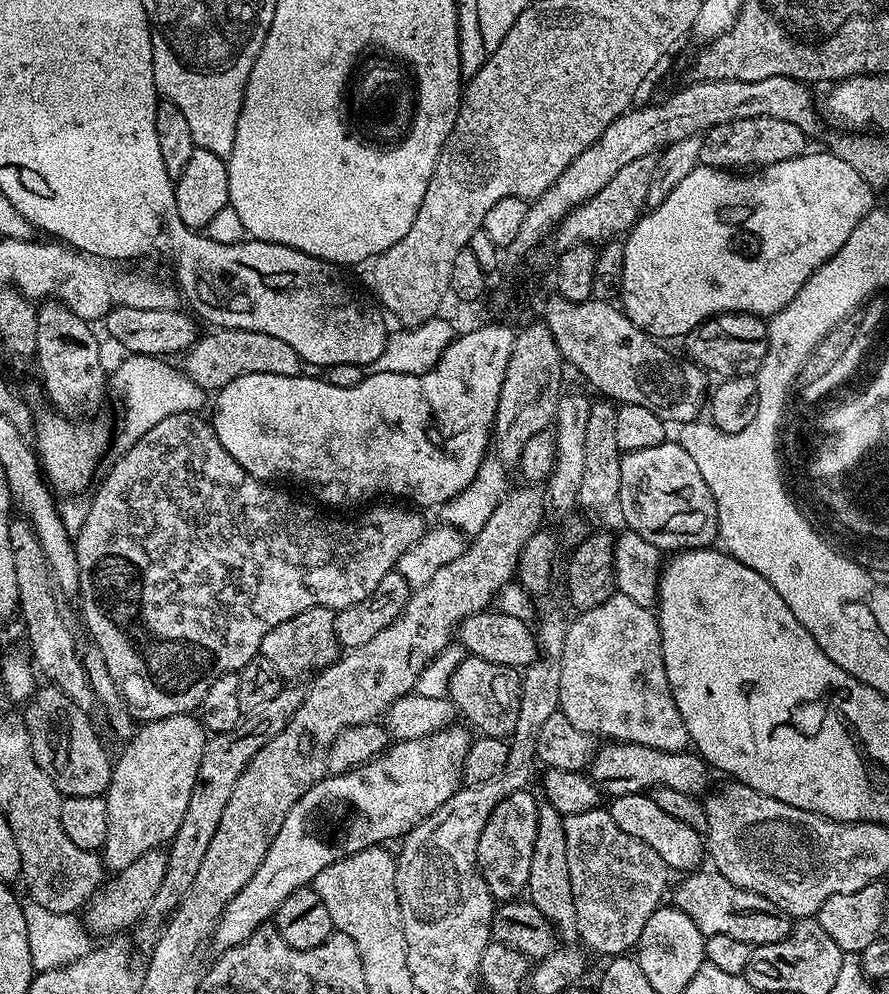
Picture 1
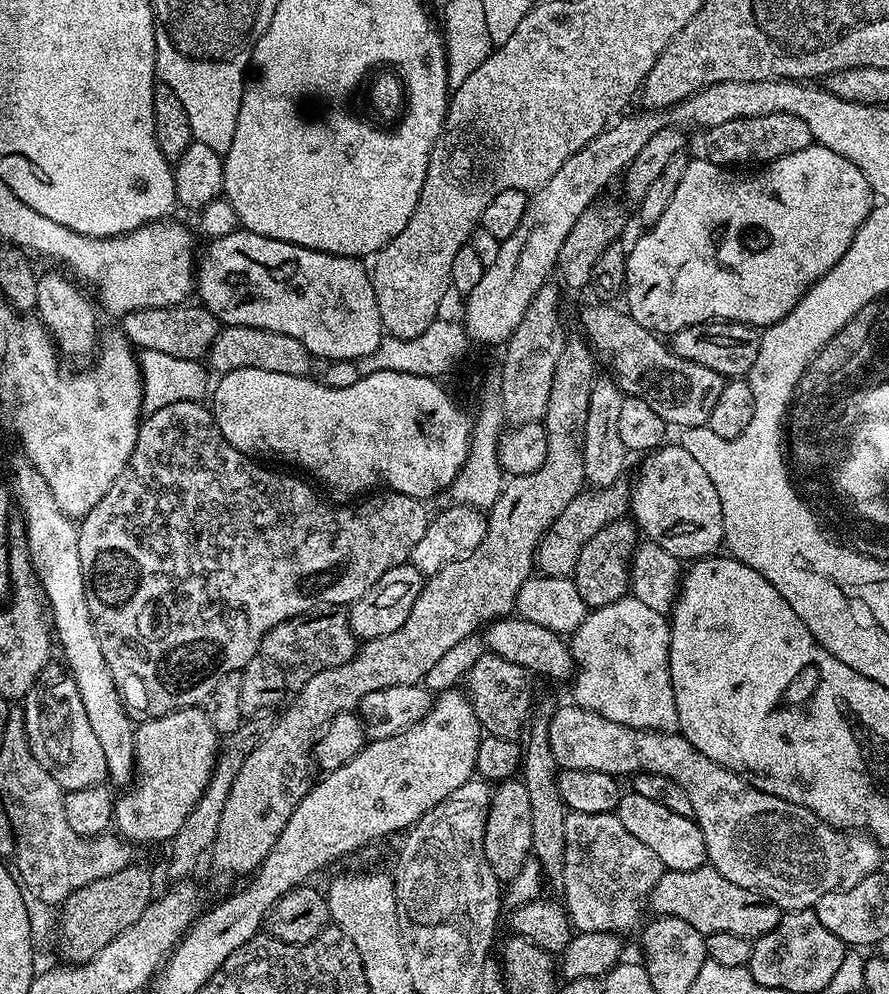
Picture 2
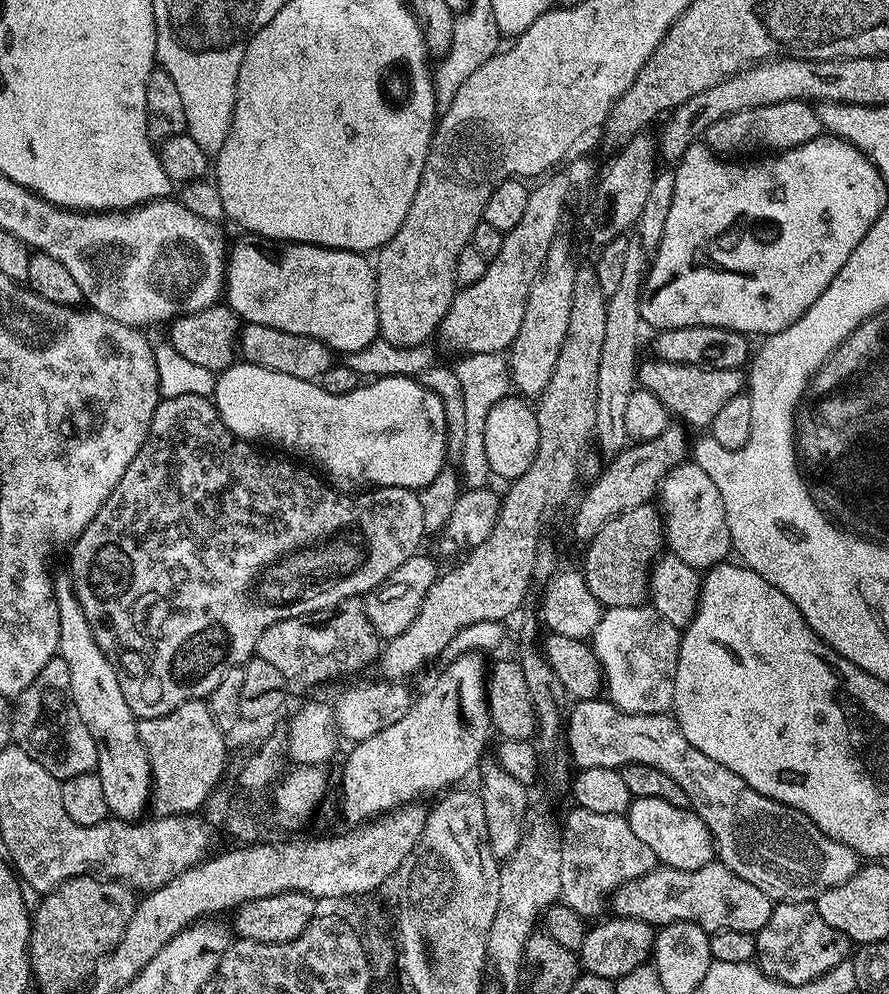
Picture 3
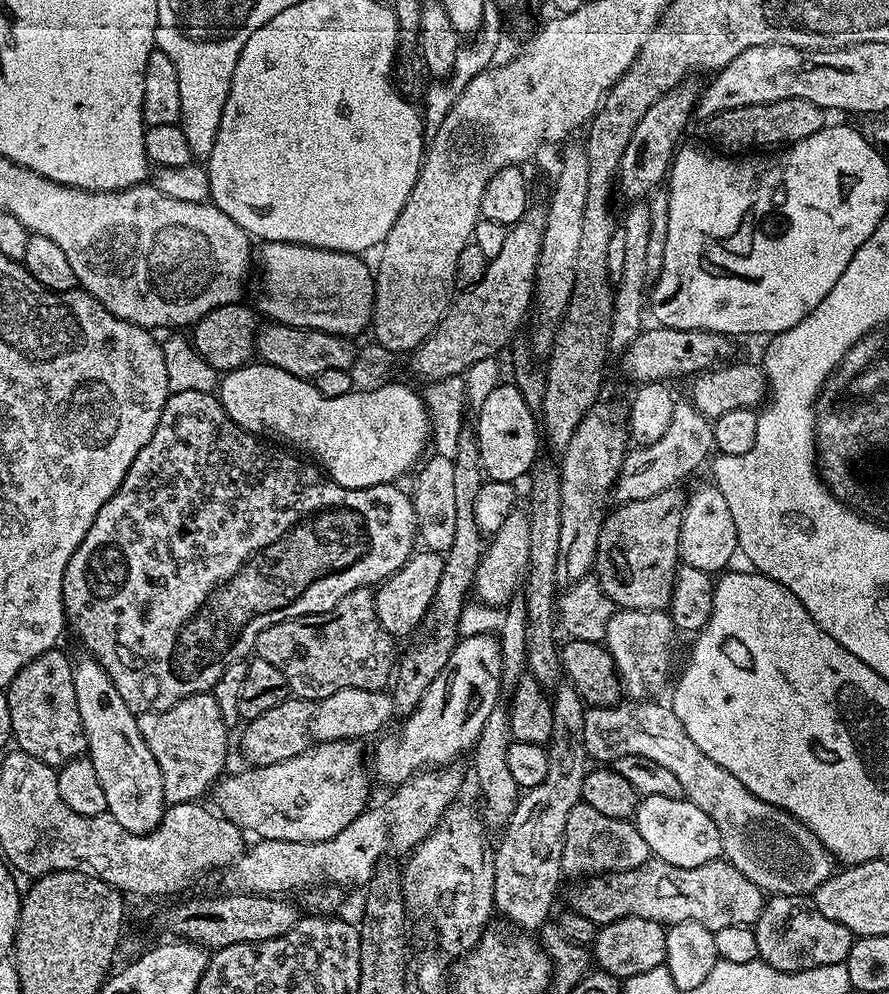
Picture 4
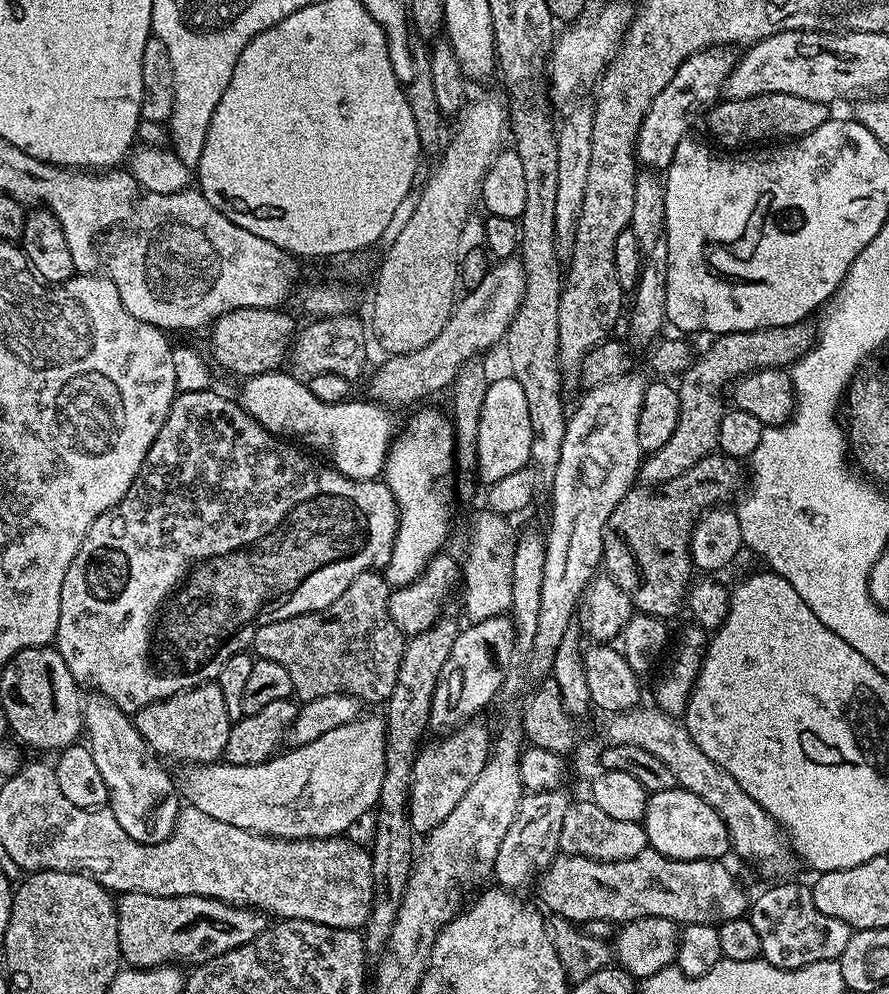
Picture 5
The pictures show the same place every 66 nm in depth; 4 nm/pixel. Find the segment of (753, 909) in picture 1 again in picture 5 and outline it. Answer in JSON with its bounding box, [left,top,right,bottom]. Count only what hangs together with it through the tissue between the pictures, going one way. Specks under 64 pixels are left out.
[538,848,750,926]

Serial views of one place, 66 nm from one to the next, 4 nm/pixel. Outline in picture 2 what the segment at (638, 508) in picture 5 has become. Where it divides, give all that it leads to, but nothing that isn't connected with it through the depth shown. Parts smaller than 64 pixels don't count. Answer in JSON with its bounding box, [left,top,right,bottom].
[574,518,638,609]

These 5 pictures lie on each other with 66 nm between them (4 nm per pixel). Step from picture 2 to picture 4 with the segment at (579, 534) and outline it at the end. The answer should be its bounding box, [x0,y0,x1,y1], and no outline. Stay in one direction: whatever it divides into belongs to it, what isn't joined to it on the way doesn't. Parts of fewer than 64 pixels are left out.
[614,403,713,503]

